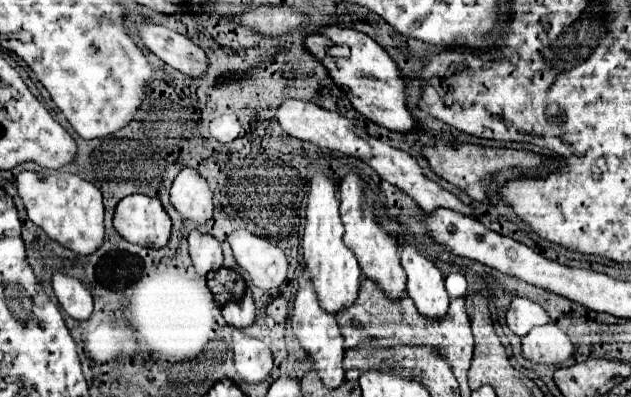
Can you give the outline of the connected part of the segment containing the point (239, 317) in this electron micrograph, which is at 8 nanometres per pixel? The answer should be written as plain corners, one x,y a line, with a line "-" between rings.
247,288
247,294
241,300
237,300
233,304
225,304
223,318
229,326
241,328
241,330
255,322
255,304
253,304
249,288

